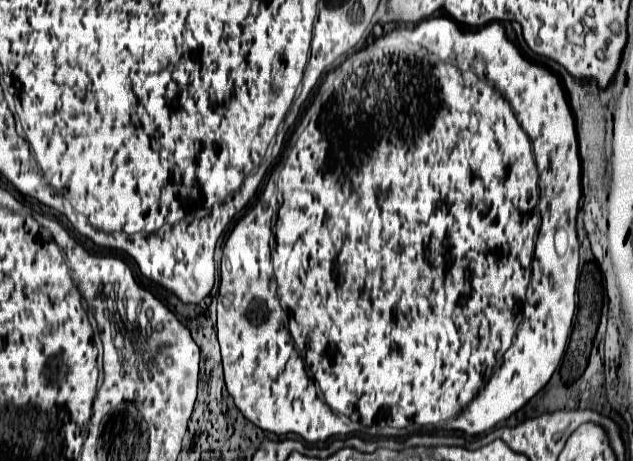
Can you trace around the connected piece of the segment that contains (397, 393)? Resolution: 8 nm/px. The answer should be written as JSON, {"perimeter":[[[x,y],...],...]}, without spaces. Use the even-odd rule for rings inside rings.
{"perimeter":[[[433,17],[417,23],[415,27],[405,27],[399,31],[391,31],[371,43],[369,47],[353,53],[347,57],[335,71],[331,71],[315,95],[313,103],[315,115],[311,117],[307,129],[301,133],[293,149],[289,151],[289,157],[283,165],[283,171],[277,181],[277,207],[269,205],[269,200],[276,190],[276,182],[269,182],[262,192],[261,200],[247,215],[239,219],[239,223],[233,227],[231,235],[227,237],[227,243],[223,247],[223,261],[221,261],[221,283],[219,283],[219,297],[217,297],[217,335],[221,345],[221,357],[223,357],[223,369],[225,369],[225,385],[229,395],[235,399],[237,409],[257,427],[271,431],[275,435],[285,433],[297,433],[309,443],[325,441],[327,437],[345,436],[357,433],[357,423],[365,427],[373,427],[377,423],[387,423],[391,427],[407,427],[411,421],[417,425],[445,425],[445,429],[459,429],[467,437],[475,437],[493,429],[499,421],[505,421],[509,415],[519,411],[539,389],[547,385],[553,371],[557,369],[569,335],[573,327],[573,317],[577,309],[577,286],[579,280],[579,239],[577,235],[577,213],[579,213],[579,201],[581,201],[581,159],[579,159],[579,145],[575,135],[575,119],[571,113],[571,107],[565,99],[565,93],[553,73],[547,69],[529,63],[521,57],[519,49],[505,37],[505,29],[501,23],[489,23],[477,31],[463,31],[457,27],[457,23],[449,17]],[[557,229],[565,229],[569,235],[569,249],[565,255],[557,255],[553,235]]]}

